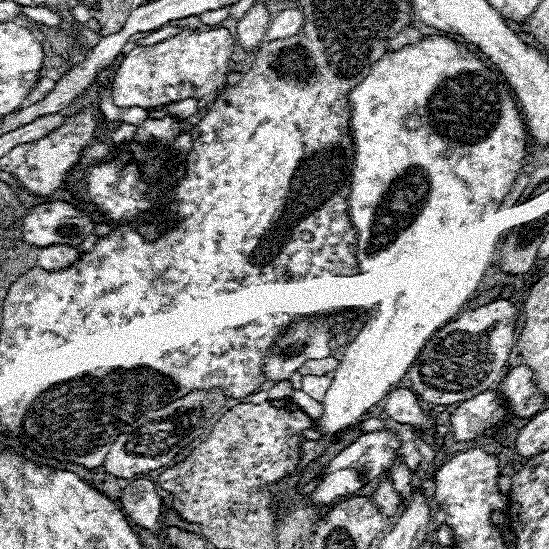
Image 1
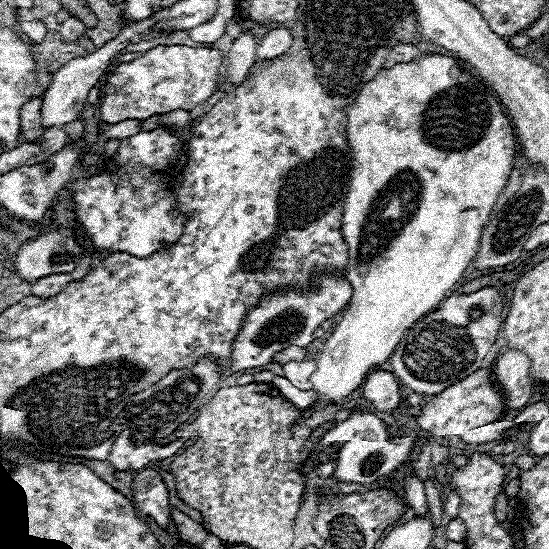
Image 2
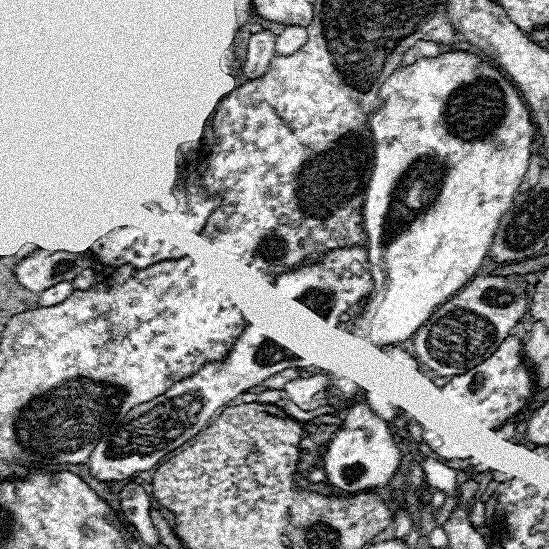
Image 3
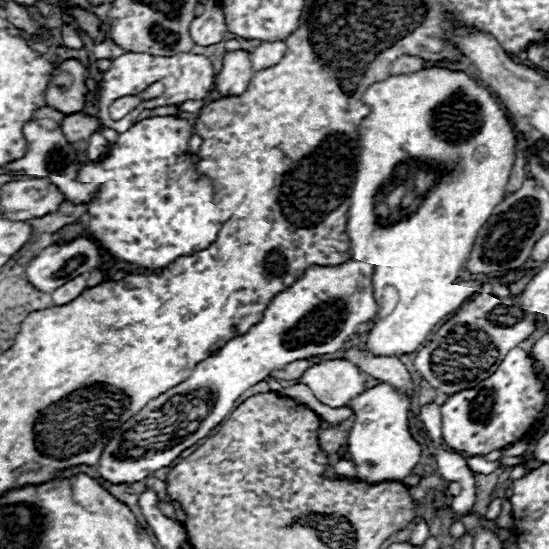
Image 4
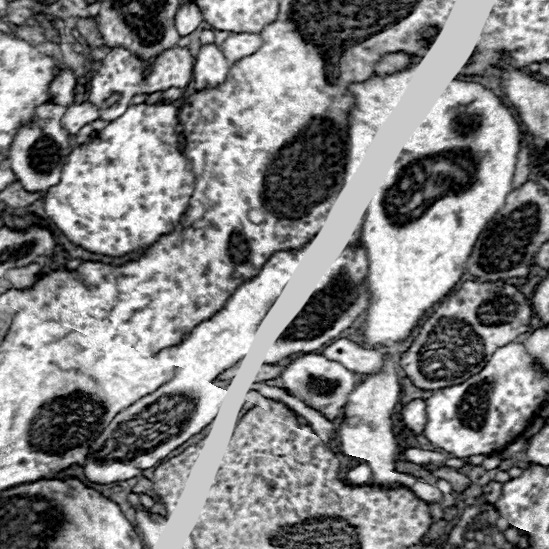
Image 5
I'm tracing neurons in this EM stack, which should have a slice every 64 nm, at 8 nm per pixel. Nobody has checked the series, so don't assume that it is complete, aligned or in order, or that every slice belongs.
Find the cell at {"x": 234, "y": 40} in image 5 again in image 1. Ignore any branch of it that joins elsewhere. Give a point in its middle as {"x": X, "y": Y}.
{"x": 288, "y": 24}

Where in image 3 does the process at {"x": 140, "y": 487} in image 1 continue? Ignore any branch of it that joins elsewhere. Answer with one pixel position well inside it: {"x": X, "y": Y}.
{"x": 135, "y": 505}

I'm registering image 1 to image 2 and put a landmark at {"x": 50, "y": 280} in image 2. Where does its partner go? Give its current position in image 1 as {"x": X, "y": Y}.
{"x": 52, "y": 253}

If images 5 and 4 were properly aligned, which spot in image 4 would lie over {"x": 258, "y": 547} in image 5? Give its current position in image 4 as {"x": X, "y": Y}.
{"x": 249, "y": 540}

